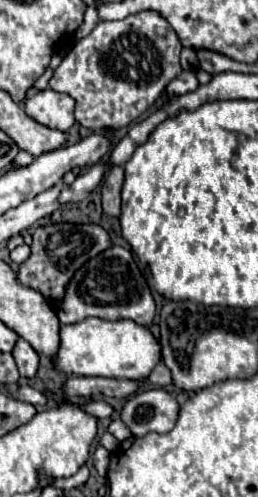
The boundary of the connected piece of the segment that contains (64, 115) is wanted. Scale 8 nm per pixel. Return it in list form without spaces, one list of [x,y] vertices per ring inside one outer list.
[[[45,89],[25,101],[25,113],[45,127],[67,131],[73,123],[75,101],[69,95]]]

